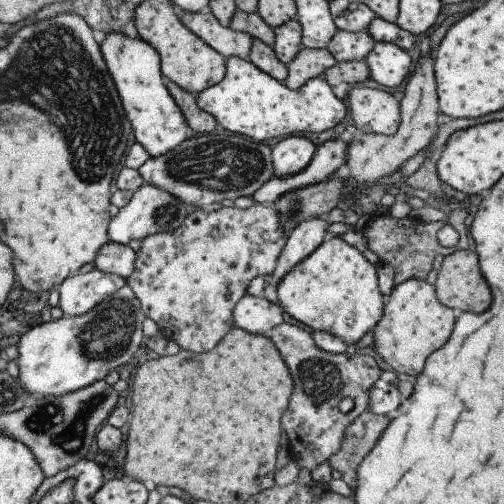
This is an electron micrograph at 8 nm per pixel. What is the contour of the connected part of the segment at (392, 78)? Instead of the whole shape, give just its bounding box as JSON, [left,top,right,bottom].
[364,42,411,88]

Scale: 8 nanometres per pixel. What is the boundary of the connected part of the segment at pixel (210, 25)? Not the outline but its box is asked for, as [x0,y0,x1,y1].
[181,8,253,61]

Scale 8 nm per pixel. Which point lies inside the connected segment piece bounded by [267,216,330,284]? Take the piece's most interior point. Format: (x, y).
(307, 237)

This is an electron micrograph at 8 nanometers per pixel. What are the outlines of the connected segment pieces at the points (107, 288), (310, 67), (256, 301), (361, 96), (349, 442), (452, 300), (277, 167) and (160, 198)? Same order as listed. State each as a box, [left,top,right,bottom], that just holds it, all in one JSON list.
[[56,268,126,316],[284,47,336,89],[233,294,284,336],[349,86,402,134],[330,410,390,486],[435,250,492,312],[272,136,316,178],[108,184,189,246]]

